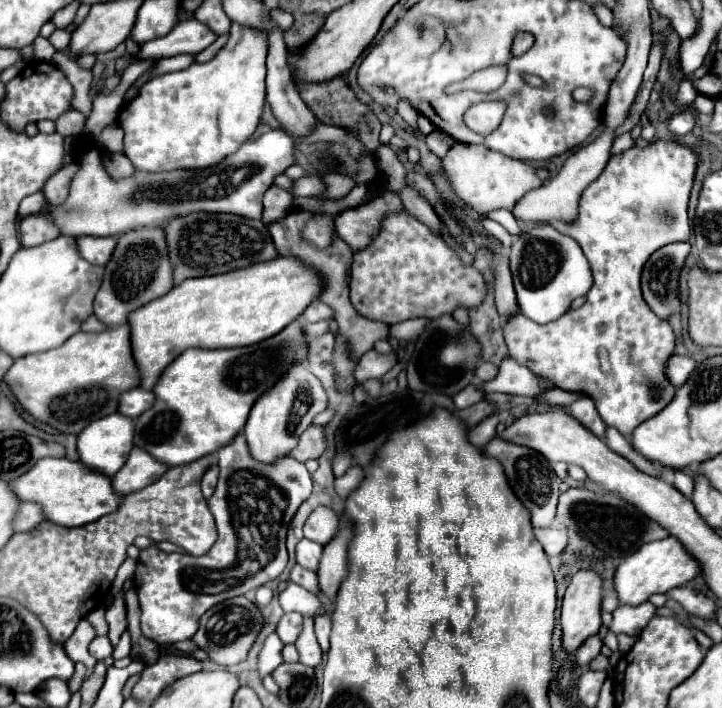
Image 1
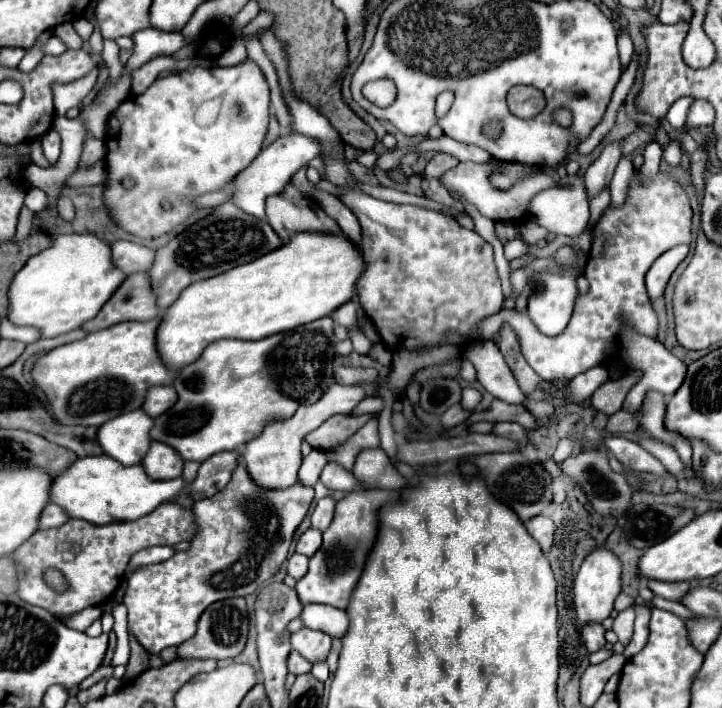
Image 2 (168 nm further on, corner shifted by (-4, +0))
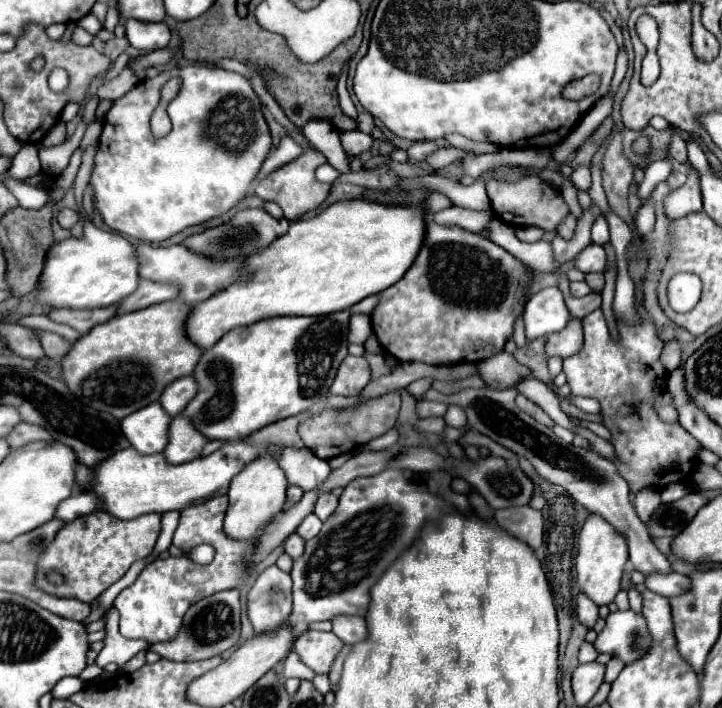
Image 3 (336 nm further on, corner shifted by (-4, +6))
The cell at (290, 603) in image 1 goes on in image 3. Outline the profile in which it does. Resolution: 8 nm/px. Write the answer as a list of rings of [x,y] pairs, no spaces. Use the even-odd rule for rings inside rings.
[[[334,616],[332,618],[332,632],[344,644],[356,644],[366,638],[366,622],[360,616]]]

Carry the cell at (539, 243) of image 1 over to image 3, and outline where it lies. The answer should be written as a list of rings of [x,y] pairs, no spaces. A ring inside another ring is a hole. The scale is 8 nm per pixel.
[[[556,286],[542,288],[540,292],[532,294],[524,308],[524,326],[526,326],[526,338],[540,338],[554,332],[560,332],[570,314],[564,304],[562,292]]]

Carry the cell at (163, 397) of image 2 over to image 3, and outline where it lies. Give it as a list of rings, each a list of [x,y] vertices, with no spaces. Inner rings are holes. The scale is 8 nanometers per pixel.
[[[186,376],[174,380],[168,388],[164,388],[164,396],[160,396],[160,404],[170,416],[178,416],[194,394],[196,394],[196,382],[192,376]]]

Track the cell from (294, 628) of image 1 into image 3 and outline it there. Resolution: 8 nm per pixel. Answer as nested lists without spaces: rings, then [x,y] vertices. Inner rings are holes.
[[[318,630],[302,632],[294,642],[294,650],[302,658],[302,662],[310,666],[316,674],[328,674],[330,664],[342,646],[344,642],[336,634]]]

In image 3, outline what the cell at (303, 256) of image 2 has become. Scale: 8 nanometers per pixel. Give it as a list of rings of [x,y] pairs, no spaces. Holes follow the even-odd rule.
[[[368,200],[336,202],[314,218],[292,222],[284,236],[274,240],[262,252],[246,258],[240,268],[242,276],[238,276],[236,282],[228,284],[228,288],[222,288],[216,296],[192,306],[192,312],[186,320],[186,336],[198,348],[208,350],[220,340],[222,334],[236,326],[248,326],[276,316],[322,316],[348,310],[362,298],[380,294],[380,290],[396,284],[414,262],[422,238],[424,214],[420,214],[418,206],[382,206]]]

